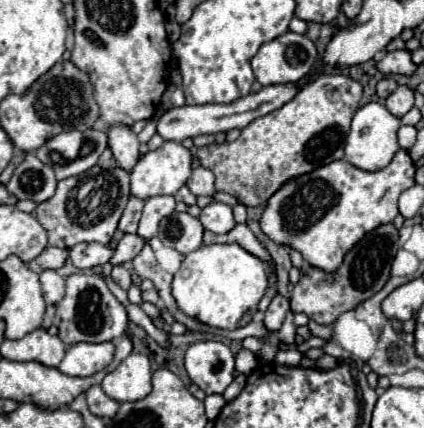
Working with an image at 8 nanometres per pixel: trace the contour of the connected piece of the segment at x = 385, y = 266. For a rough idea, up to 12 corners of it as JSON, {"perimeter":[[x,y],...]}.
{"perimeter":[[393,223],[357,241],[315,285],[301,267],[291,311],[331,325],[379,293],[399,249]]}

